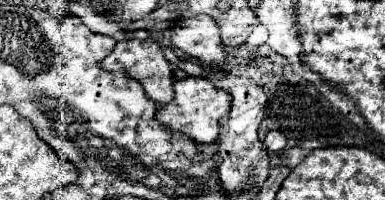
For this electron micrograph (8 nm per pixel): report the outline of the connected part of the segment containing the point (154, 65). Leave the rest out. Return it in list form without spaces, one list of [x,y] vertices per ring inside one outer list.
[[[132,39],[132,41],[116,43],[116,47],[110,51],[110,55],[102,59],[102,69],[104,71],[118,71],[118,69],[122,69],[130,79],[136,79],[144,87],[146,97],[156,101],[158,105],[166,105],[174,97],[172,65],[164,59],[164,53],[160,49],[160,45],[156,41],[152,41],[152,39],[144,39],[144,41]]]

